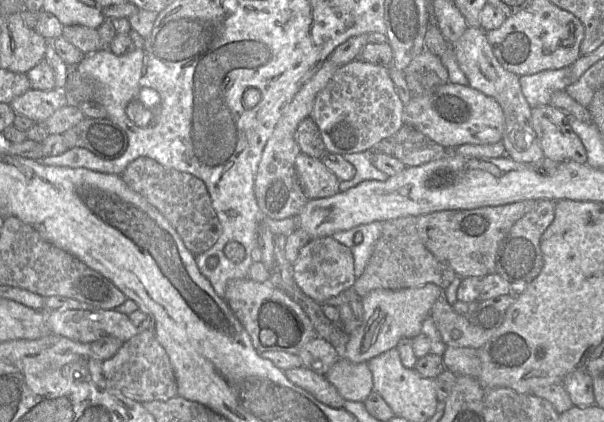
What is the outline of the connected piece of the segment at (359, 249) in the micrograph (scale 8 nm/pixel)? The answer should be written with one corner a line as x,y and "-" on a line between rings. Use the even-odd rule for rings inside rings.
373,221
332,234
335,240
351,250
354,258
354,273
356,277
359,277
363,273
372,255
376,241
381,235
382,227
383,222

